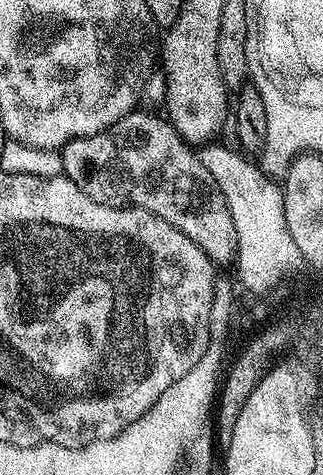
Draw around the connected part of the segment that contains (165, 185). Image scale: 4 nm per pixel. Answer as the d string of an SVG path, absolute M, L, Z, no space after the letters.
M141 112L128 113L95 135L76 137L74 141L61 146L59 152L63 159L64 176L69 177L71 183L83 191L83 195L91 195L95 203L146 209L159 215L159 219L181 229L183 235L187 235L187 239L198 245L218 266L232 266L238 260L235 220L231 217L227 199L211 175L210 166L193 154L196 153L194 146L180 137L164 116L156 117L153 113Z

